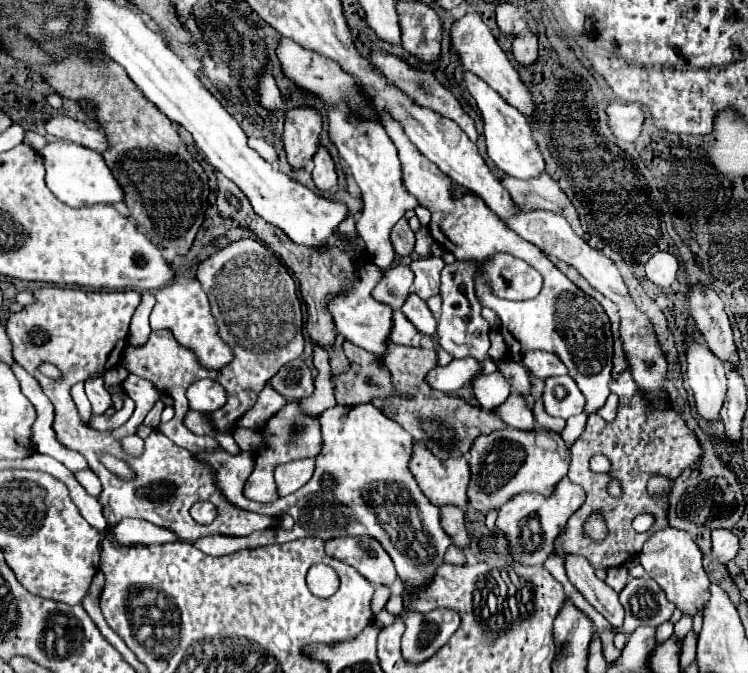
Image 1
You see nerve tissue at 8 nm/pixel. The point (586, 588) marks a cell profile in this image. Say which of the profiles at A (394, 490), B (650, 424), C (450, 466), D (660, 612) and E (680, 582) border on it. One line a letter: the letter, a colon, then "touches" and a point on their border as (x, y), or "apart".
A: apart
B: touches (584, 557)
C: apart
D: touches (622, 609)
E: apart

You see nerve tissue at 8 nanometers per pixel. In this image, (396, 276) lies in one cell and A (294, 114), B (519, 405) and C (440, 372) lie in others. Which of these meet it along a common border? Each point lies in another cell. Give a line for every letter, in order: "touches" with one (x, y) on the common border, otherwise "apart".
A: apart
B: apart
C: apart

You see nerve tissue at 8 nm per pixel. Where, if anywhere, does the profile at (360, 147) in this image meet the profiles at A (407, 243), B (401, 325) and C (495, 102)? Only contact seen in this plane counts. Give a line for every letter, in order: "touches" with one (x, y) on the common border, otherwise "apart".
A: touches (390, 235)
B: apart
C: apart

